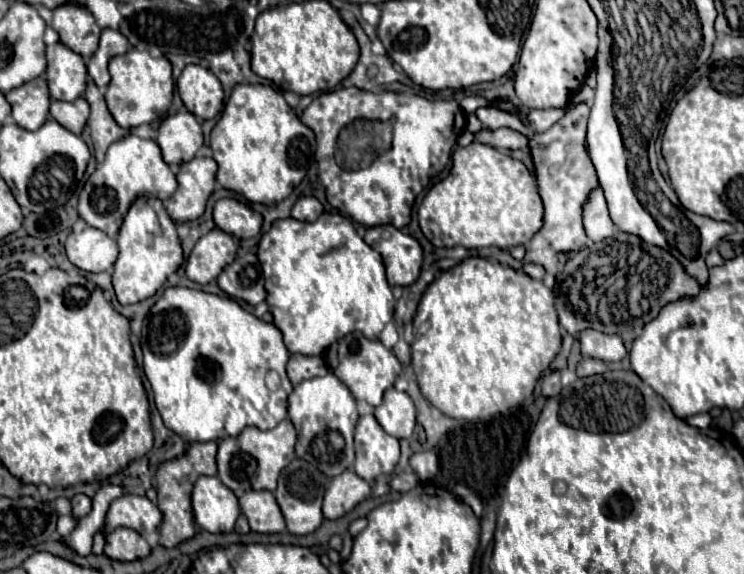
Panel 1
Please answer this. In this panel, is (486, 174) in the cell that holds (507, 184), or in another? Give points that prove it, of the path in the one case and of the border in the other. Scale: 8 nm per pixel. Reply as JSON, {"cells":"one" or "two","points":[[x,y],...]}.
{"cells":"one","points":[[497,177]]}

